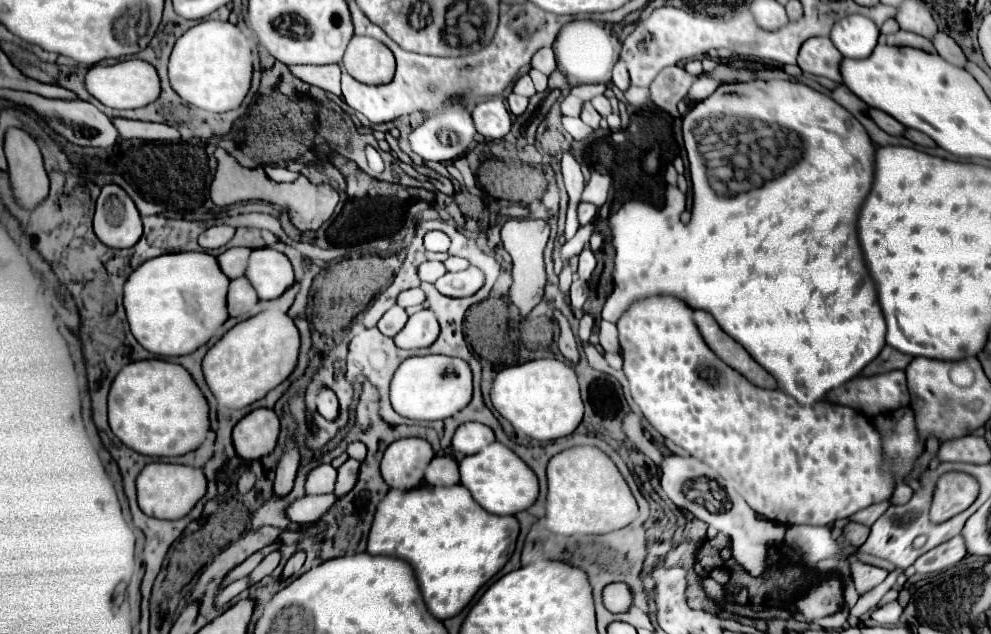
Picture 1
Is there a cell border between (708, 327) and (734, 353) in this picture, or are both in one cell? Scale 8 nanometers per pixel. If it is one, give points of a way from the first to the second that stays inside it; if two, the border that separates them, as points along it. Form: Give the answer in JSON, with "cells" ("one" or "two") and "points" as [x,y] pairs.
{"cells":"one","points":[[721,339]]}

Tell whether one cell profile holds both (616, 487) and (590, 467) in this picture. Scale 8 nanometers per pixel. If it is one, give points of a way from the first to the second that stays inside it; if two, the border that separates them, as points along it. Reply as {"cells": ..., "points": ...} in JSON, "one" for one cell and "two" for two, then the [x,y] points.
{"cells":"one","points":[[601,482]]}

